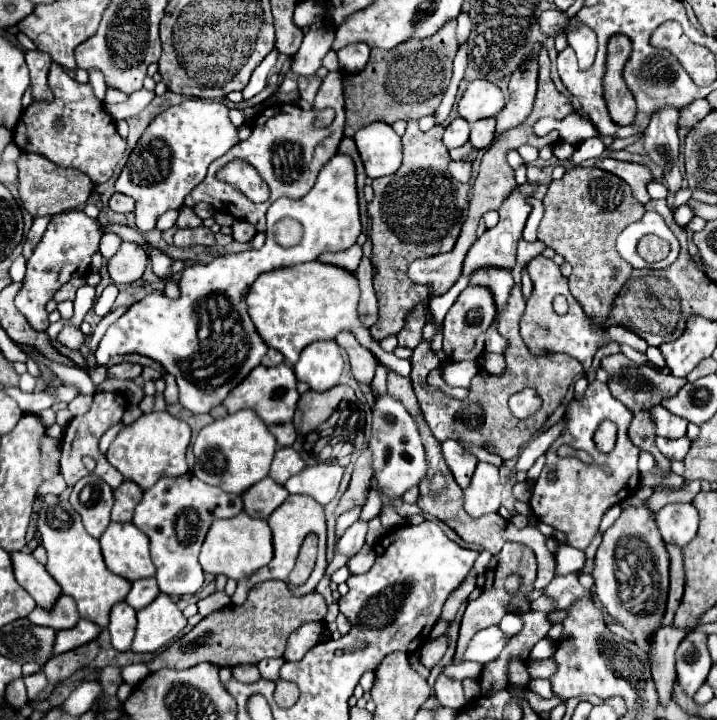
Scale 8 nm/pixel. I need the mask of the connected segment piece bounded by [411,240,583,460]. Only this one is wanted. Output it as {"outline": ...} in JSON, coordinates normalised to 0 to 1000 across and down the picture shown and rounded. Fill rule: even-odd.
{"outline":[[[727,333],[724,336],[724,344],[721,344],[721,369],[715,372],[715,386],[718,386],[718,400],[715,400],[715,408],[713,408],[713,417],[707,419],[707,428],[702,431],[702,439],[696,444],[696,464],[704,467],[707,472],[707,483],[704,483],[704,497],[707,497],[707,517],[702,522],[682,522],[682,525],[674,525],[671,519],[665,519],[657,531],[657,544],[651,550],[651,556],[640,558],[640,556],[632,556],[626,550],[618,550],[618,544],[612,544],[609,539],[601,539],[596,533],[596,519],[607,511],[607,500],[609,494],[604,492],[601,481],[598,478],[584,478],[579,486],[576,486],[576,494],[573,494],[573,531],[576,531],[576,539],[579,539],[579,547],[582,547],[582,556],[584,556],[584,564],[587,564],[587,572],[601,600],[612,614],[623,611],[623,608],[643,608],[643,611],[651,611],[651,614],[660,614],[660,617],[688,617],[690,628],[702,636],[702,639],[710,639],[710,636],[718,636],[724,633],[727,622],[749,603],[755,600],[757,589],[763,586],[763,581],[774,572],[774,567],[785,558],[799,525],[805,519],[813,519],[813,511],[810,506],[791,494],[791,492],[763,492],[763,494],[741,494],[735,489],[735,481],[729,478],[727,467],[724,467],[724,444],[732,433],[732,417],[727,411],[727,369],[735,367],[738,361],[743,361],[752,350],[757,350],[763,342],[757,336],[732,336]],[[729,539],[746,539],[749,547],[755,547],[757,553],[757,564],[755,569],[735,581],[732,583],[732,592],[729,592],[729,583],[718,581],[710,567],[707,567],[707,556],[713,547],[729,542]]]}

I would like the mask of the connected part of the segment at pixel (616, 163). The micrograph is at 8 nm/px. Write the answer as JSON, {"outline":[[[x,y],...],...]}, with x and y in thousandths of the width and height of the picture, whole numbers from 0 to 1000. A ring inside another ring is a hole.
{"outline":[[[833,219],[830,231],[841,233],[841,236],[852,236],[858,244],[869,247],[880,264],[883,272],[894,281],[902,283],[908,275],[902,269],[902,253],[911,250],[911,239],[900,231],[900,228],[886,228],[886,225],[866,225],[858,219]]]}

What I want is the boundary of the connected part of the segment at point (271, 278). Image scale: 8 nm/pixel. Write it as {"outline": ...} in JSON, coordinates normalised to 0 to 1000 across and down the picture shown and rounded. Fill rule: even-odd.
{"outline":[[[445,361],[397,369],[361,381],[344,408],[344,425],[358,461],[372,481],[389,486],[403,506],[417,500],[425,481],[442,472],[467,472],[478,458],[490,461],[501,478],[515,483],[523,494],[534,494],[534,486],[517,472],[515,458],[501,444],[501,389],[487,375]]]}

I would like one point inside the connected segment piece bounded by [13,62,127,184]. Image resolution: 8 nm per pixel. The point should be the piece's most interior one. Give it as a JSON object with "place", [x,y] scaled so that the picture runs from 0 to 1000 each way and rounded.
{"place":[124,197]}

